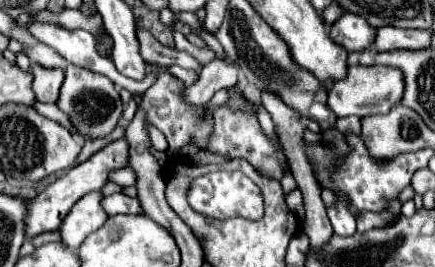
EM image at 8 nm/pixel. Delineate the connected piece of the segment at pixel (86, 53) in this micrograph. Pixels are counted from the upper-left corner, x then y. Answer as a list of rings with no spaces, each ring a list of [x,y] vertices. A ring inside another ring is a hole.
[[[35,21],[35,23],[29,23],[29,33],[31,33],[37,41],[41,41],[41,43],[45,43],[45,45],[53,47],[53,49],[55,49],[59,55],[63,55],[69,63],[79,65],[79,67],[107,76],[114,82],[118,92],[125,88],[132,95],[142,95],[157,79],[157,75],[155,75],[155,73],[148,73],[142,81],[135,81],[121,75],[115,69],[115,65],[112,60],[105,59],[104,57],[97,55],[97,51],[95,51],[95,37],[93,37],[89,31],[83,31],[83,29],[73,29],[73,31],[69,31],[69,29],[65,29],[65,27],[53,25],[53,23],[39,23],[39,21]]]

